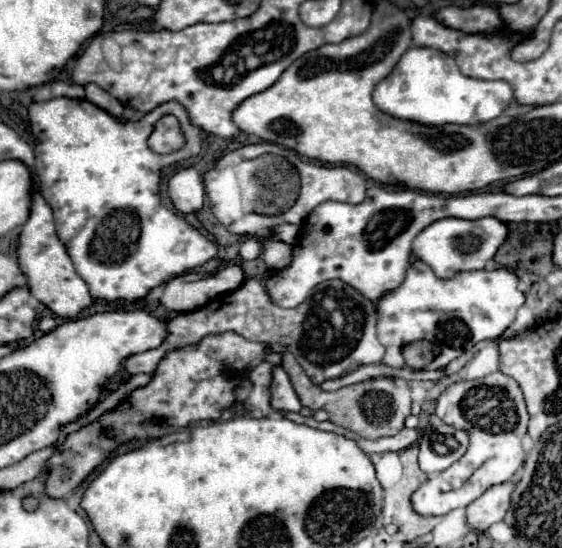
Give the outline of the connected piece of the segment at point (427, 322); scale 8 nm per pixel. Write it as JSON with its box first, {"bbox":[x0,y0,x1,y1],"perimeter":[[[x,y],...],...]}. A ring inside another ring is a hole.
{"bbox":[378,261,524,369],"perimeter":[[[414,261],[400,289],[388,293],[378,303],[378,339],[382,345],[386,345],[386,357],[382,363],[390,367],[406,367],[402,359],[402,347],[420,339],[428,339],[442,347],[440,357],[436,357],[428,369],[444,367],[476,343],[500,337],[514,321],[514,315],[522,305],[524,295],[518,291],[518,277],[508,269],[470,271],[458,273],[454,279],[440,279],[426,263]],[[498,309],[502,309],[506,317],[498,317]]]}

